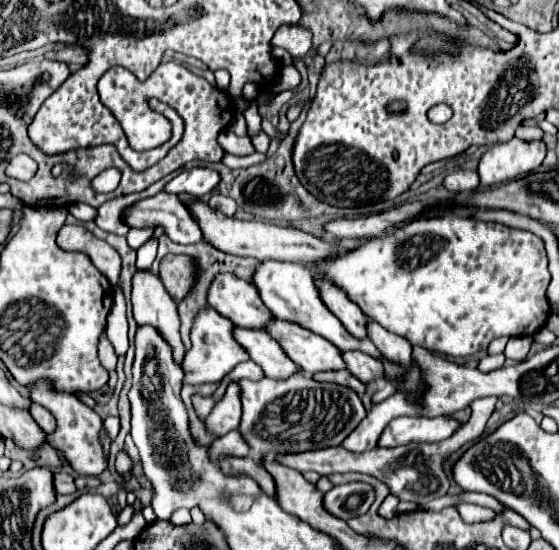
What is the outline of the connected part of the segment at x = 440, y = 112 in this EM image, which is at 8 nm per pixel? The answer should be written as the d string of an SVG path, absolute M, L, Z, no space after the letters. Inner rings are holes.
M444 103L432 107L428 111L429 120L432 122L444 123L452 116L452 110Z

